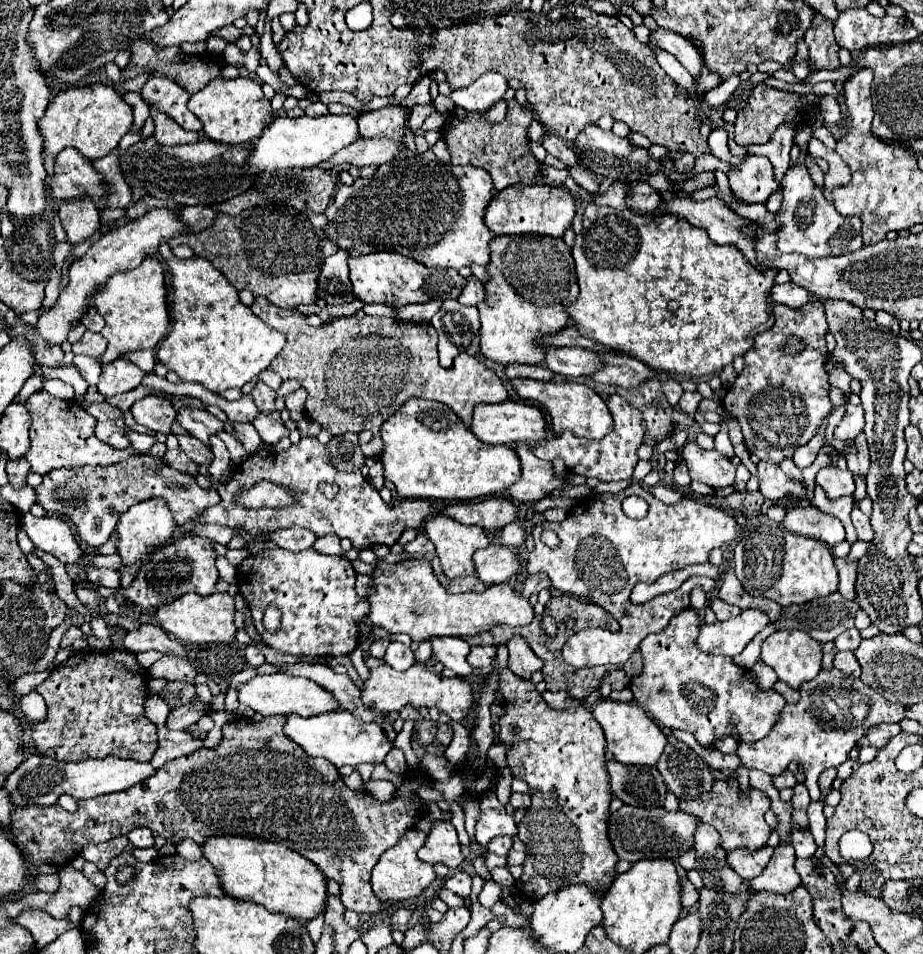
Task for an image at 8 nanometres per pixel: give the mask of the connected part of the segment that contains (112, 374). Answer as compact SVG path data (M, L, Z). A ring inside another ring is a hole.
M119 358L119 360L113 360L111 364L103 366L101 380L99 380L97 388L105 398L123 394L123 392L137 388L141 384L143 376L145 376L145 372L139 370L133 362Z

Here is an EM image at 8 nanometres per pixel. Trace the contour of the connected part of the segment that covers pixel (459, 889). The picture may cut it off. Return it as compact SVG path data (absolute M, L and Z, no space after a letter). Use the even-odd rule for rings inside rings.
M457 870L453 872L447 880L445 880L445 888L449 888L451 892L463 896L463 898L469 898L469 892L471 892L471 876L463 870Z

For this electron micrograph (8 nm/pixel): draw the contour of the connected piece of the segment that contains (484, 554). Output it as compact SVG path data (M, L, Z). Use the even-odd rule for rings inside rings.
M491 544L489 548L477 552L473 556L473 562L477 568L477 578L487 586L507 582L513 574L521 570L521 562L515 548L503 544Z

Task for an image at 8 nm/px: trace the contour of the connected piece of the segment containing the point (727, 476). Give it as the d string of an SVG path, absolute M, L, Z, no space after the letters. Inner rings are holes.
M687 442L681 450L689 474L711 488L727 488L735 482L735 466L717 450L703 450L697 442Z

